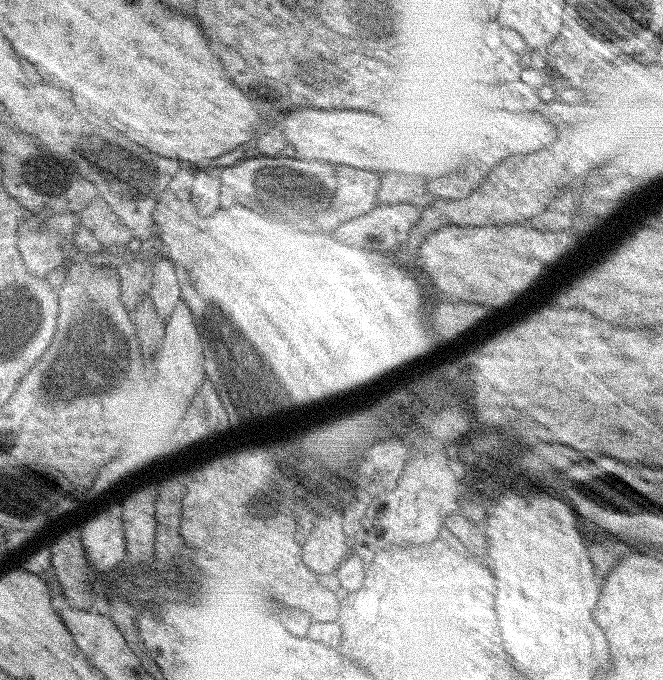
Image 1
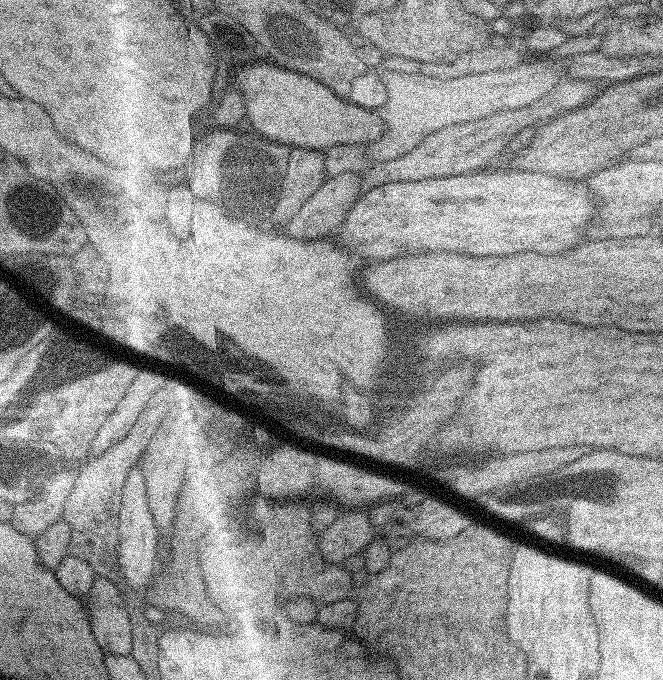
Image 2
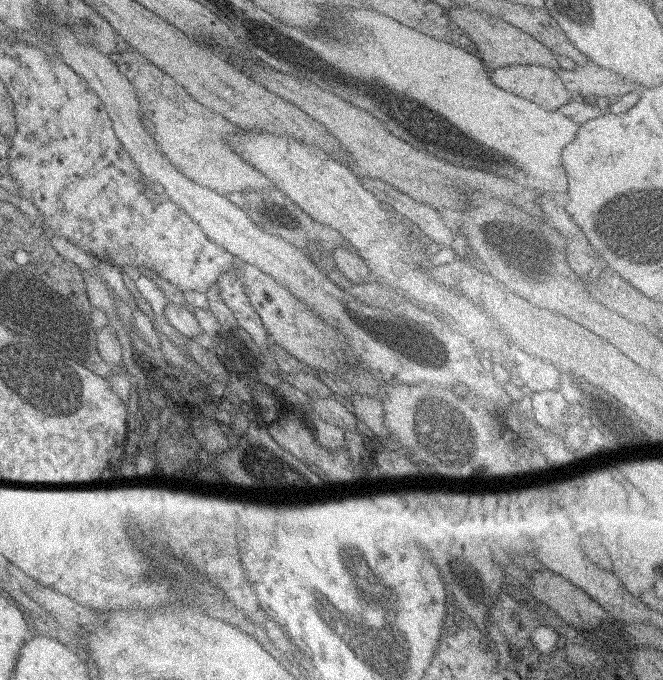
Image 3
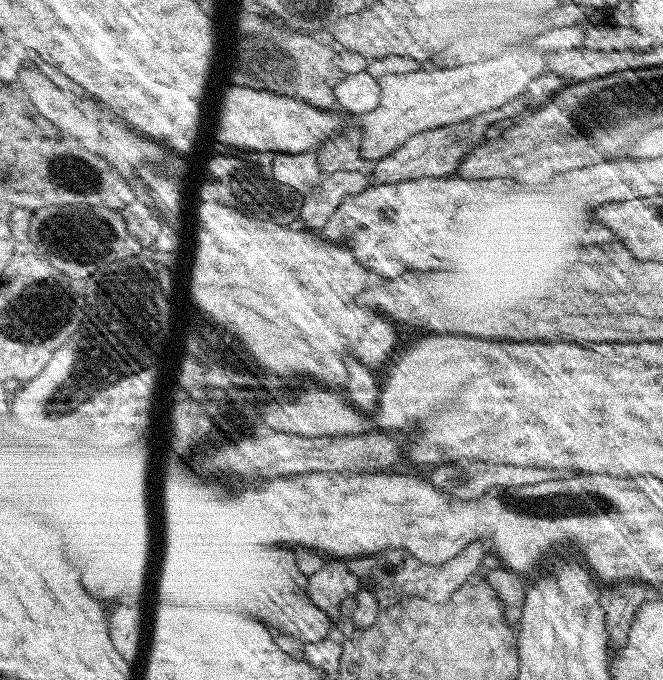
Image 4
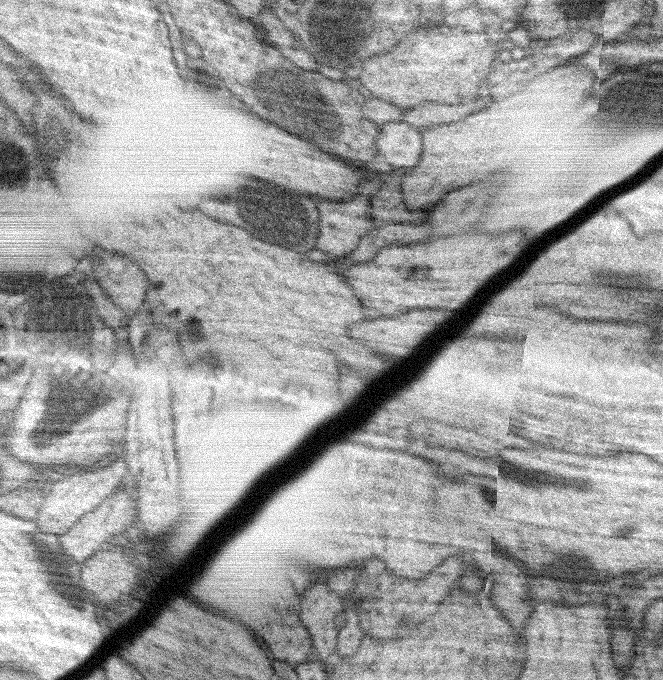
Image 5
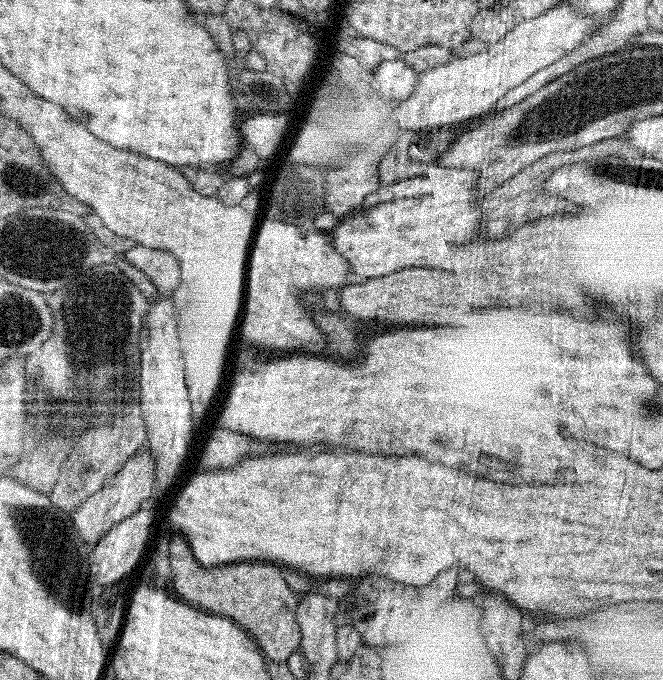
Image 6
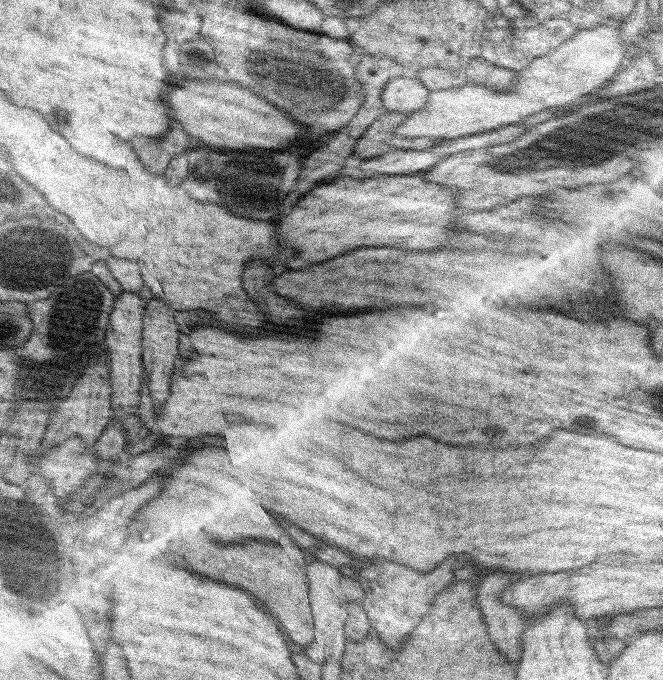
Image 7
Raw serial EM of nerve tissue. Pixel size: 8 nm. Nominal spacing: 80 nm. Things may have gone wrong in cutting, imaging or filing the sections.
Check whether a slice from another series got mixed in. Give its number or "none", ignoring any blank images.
3

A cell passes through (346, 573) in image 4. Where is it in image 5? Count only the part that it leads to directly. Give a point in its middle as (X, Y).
(318, 610)

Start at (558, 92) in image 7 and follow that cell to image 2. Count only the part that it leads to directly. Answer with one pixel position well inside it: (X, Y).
(418, 105)

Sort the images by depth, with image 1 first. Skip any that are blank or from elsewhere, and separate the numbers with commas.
1, 2, 4, 5, 6, 7

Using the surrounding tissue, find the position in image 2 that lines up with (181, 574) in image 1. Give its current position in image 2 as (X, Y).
(200, 613)

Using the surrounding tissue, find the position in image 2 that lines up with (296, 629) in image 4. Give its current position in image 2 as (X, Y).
(306, 597)

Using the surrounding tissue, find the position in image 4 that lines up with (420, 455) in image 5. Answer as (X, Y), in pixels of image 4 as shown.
(443, 474)

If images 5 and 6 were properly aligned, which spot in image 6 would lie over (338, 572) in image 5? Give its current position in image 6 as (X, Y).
(340, 573)

